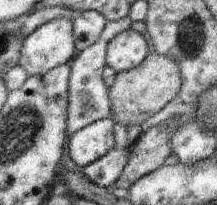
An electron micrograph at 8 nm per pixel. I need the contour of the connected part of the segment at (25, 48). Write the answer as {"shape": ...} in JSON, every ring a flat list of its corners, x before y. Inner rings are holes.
{"shape":[[59,17,41,25,23,39,19,65,29,76,41,76,69,63,77,53,73,21]]}

